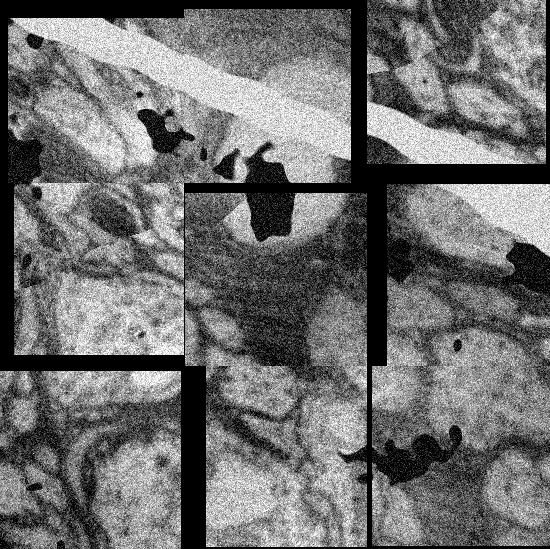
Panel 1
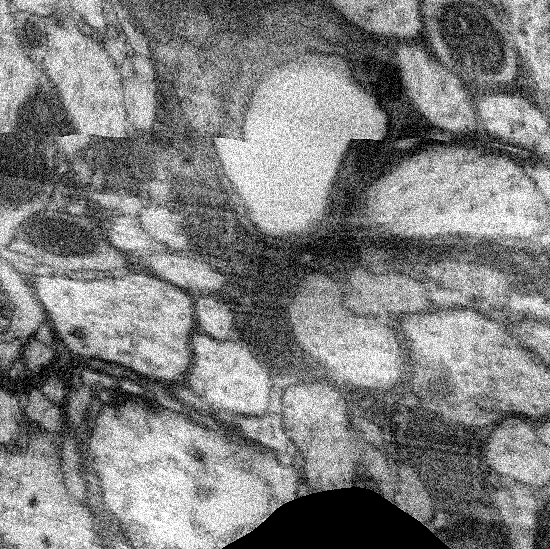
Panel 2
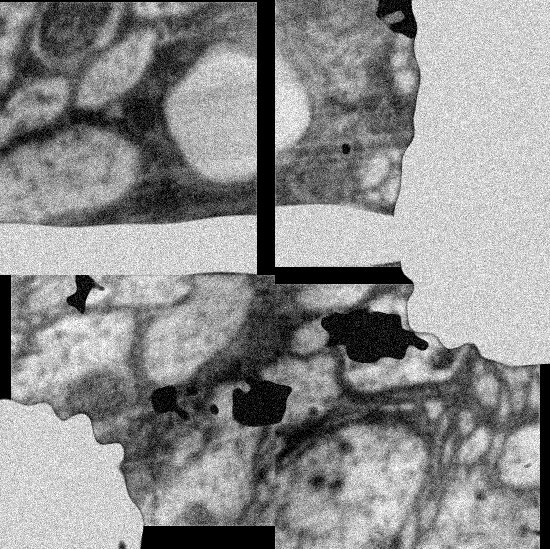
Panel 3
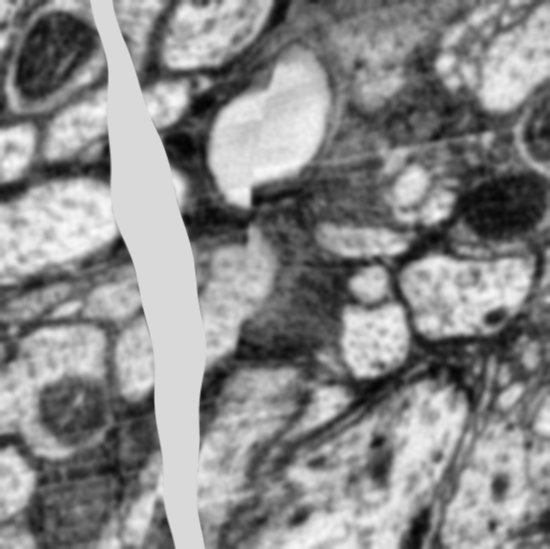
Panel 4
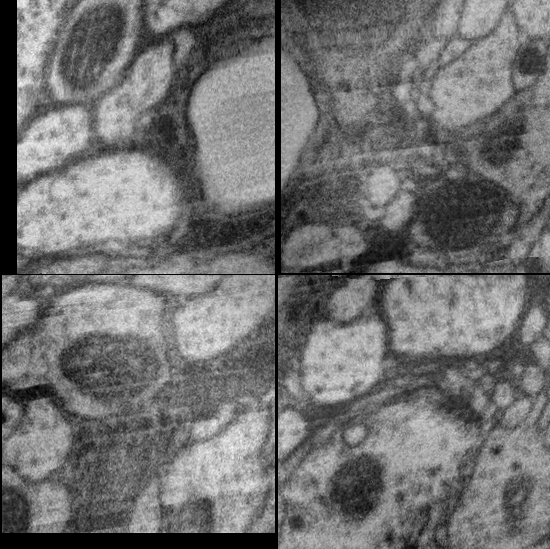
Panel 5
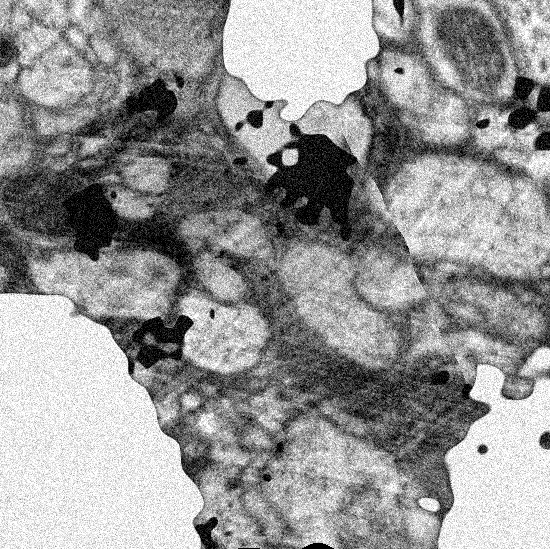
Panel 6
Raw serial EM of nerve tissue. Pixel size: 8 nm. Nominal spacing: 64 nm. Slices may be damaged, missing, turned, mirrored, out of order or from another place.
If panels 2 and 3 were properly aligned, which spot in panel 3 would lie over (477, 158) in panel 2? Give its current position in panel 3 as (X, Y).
(43, 142)

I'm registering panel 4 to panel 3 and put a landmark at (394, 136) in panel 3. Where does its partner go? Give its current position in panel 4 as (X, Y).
(431, 147)

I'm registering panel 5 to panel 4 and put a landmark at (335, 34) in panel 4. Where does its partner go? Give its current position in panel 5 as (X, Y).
(312, 46)

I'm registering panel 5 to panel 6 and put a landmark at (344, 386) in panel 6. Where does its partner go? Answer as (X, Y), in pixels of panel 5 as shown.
(230, 380)

